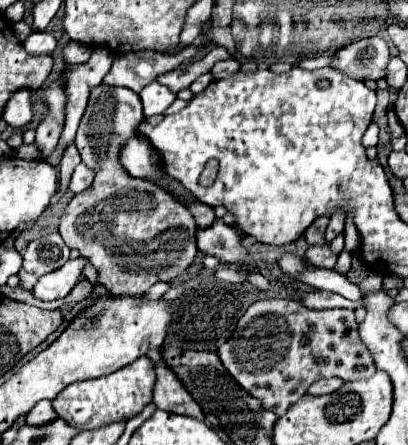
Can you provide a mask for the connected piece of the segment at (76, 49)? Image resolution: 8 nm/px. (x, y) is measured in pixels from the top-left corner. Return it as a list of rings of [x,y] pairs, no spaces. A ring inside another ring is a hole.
[[[70,42],[66,48],[64,48],[64,60],[66,62],[72,62],[72,64],[82,64],[90,58],[90,48],[88,46],[82,46],[80,42]]]

